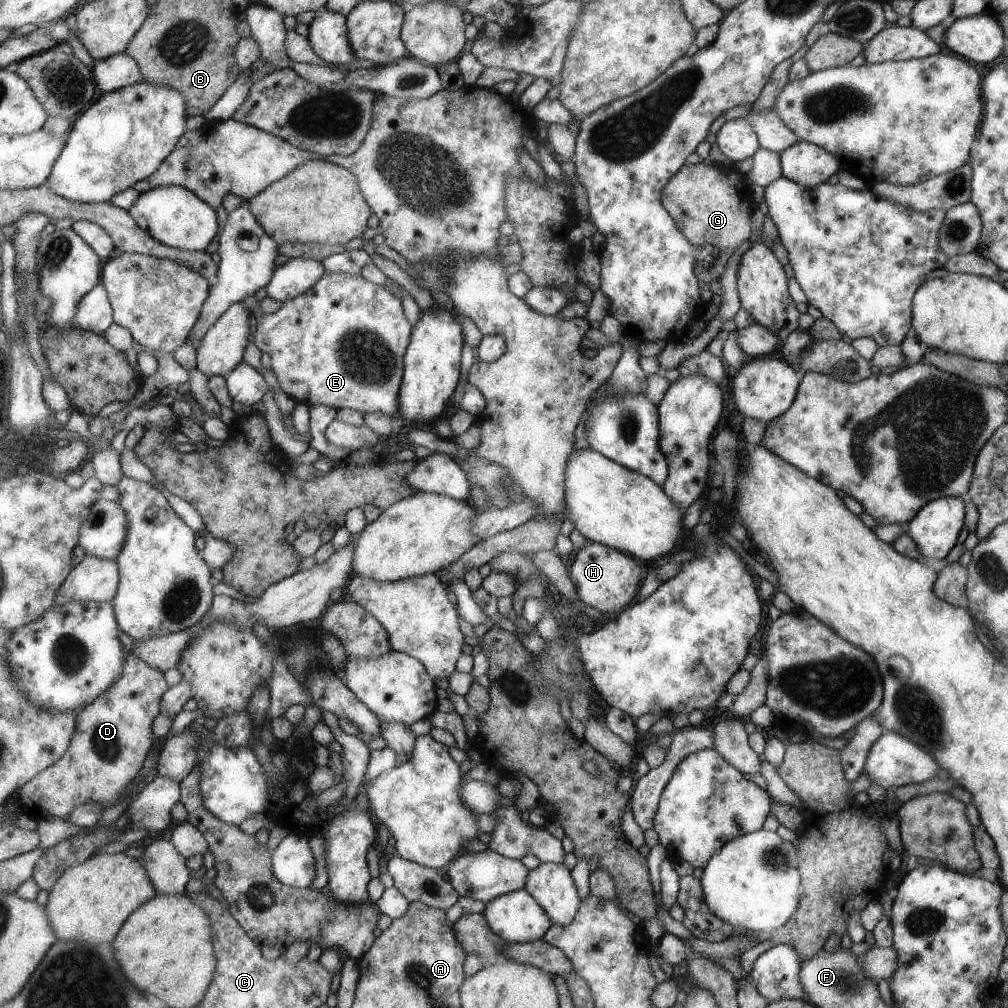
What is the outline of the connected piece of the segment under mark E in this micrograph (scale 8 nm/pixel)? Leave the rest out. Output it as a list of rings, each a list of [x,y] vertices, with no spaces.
[[[323,273],[304,293],[285,301],[276,312],[255,313],[254,320],[256,322],[251,327],[251,340],[261,353],[270,358],[270,370],[276,375],[278,388],[287,393],[295,403],[304,404],[307,408],[314,404],[333,407],[335,410],[348,408],[362,415],[368,412],[382,412],[392,416],[398,412],[398,390],[402,384],[402,370],[405,368],[406,348],[410,344],[412,326],[406,318],[405,308],[399,298],[385,287],[369,282],[359,273]]]

